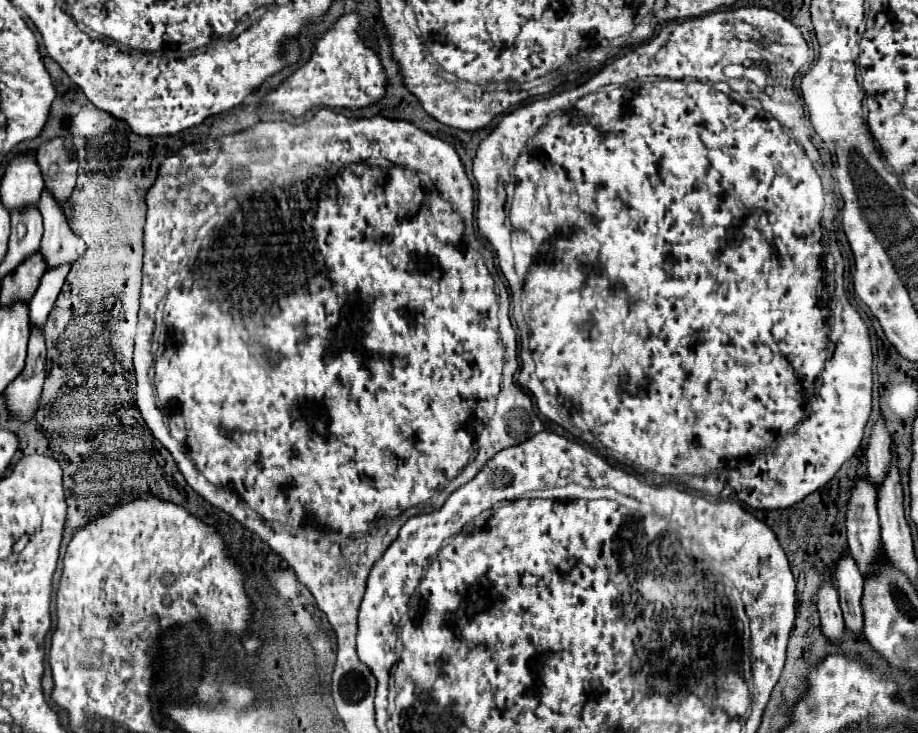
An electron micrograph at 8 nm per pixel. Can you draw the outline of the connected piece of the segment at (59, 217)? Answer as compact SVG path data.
M42 191L38 209L44 217L44 237L40 251L46 259L46 265L56 267L60 263L74 263L84 253L84 243L72 233L62 205L58 205L50 193Z

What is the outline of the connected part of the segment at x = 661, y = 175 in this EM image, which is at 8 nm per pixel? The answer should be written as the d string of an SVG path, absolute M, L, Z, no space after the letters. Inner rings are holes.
M738 7L738 9L728 9L728 11L714 11L714 13L708 13L708 15L704 15L704 17L692 17L692 19L684 19L684 21L668 21L668 23L662 23L662 25L660 25L660 31L658 31L658 35L656 35L656 37L654 37L654 39L648 39L648 41L644 41L644 43L640 43L640 45L638 45L638 47L636 47L636 49L632 49L632 51L630 51L630 53L626 53L626 55L622 55L622 57L618 57L618 59L614 59L614 63L610 63L610 65L606 65L606 67L602 67L602 69L600 69L600 71L598 71L598 73L594 73L594 75L592 75L592 77L590 77L590 79L588 79L588 81L586 81L586 83L582 83L582 85L578 85L578 87L574 87L574 89L568 89L568 91L562 91L562 93L556 93L556 95L550 95L550 97L544 97L544 99L538 99L538 101L528 101L528 103L526 103L526 105L520 105L520 107L516 107L516 109L514 109L514 111L510 111L510 113L506 113L506 115L502 115L502 121L500 121L500 123L498 123L498 125L496 125L496 127L494 127L494 129L492 129L492 133L490 133L490 135L488 135L488 137L486 137L486 139L482 139L482 141L480 141L480 147L478 147L478 151L476 151L476 157L474 157L474 179L476 179L476 185L478 185L478 211L476 211L476 223L478 223L478 233L480 233L480 237L484 237L484 239L488 239L488 241L490 241L490 245L492 245L492 249L494 249L494 251L496 251L496 257L498 257L498 265L500 265L500 271L502 271L502 273L504 273L504 277L506 277L506 281L508 281L508 287L510 287L510 293L512 293L512 297L518 297L518 289L520 289L520 301L518 301L518 303L520 303L520 313L522 313L522 317L524 317L524 321L526 321L526 325L522 325L522 321L516 321L516 323L518 323L518 331L520 331L520 365L522 365L522 369L520 369L520 375L518 375L518 383L520 383L520 385L522 385L522 389L526 389L526 391L530 391L530 393L532 393L532 395L534 395L534 397L536 397L536 403L538 403L538 409L540 409L540 413L542 413L542 415L544 415L544 417L546 417L546 419L550 419L550 421L554 421L554 423L558 423L558 425L562 425L562 427L564 427L564 429L566 429L566 431L570 431L570 433L572 433L572 435L574 435L574 437L578 437L578 439L582 439L582 441L586 441L586 443L590 443L590 445L592 445L592 447L594 447L594 445L596 445L596 449L604 449L604 457L606 457L606 459L610 459L610 458L612 458L612 459L613 459L613 460L614 460L614 461L615 461L615 462L616 462L616 463L618 463L618 464L625 464L625 463L626 463L626 465L627 465L627 466L632 466L632 467L634 467L634 469L635 469L635 470L636 470L636 469L640 469L640 468L641 468L641 467L644 467L644 469L648 469L648 471L654 471L654 473L660 473L660 475L670 475L670 477L674 477L674 479L678 479L678 481L682 481L682 479L690 479L690 481L694 481L694 483L696 483L696 489L698 489L698 491L702 491L702 493L706 493L706 495L712 495L712 497L716 497L716 495L718 495L718 493L720 493L720 499L738 499L738 501L740 501L740 503L744 503L744 505L748 505L748 507L754 507L754 509L786 509L786 507L792 507L792 505L794 505L794 503L798 503L798 501L802 501L802 499L804 499L804 497L808 497L808 495L810 495L810 493L814 493L814 491L818 491L818 489L820 489L820 487L824 487L824 485L826 485L826 483L828 483L828 481L830 481L830 477L834 477L834 473L836 473L836 471L838 471L838 469L840 469L840 467L842 467L842 465L844 465L844 463L846 463L846 461L848 461L848 459L850 459L850 457L852 457L852 455L854 455L854 453L856 453L856 451L858 451L858 447L860 447L860 441L862 441L862 435L864 435L864 427L866 427L866 423L868 423L868 419L870 419L870 413L872 413L872 387L873 387L873 375L874 375L874 373L872 373L872 359L874 359L874 357L872 357L872 341L870 341L870 333L868 333L868 327L866 327L866 323L862 323L862 321L858 321L858 319L860 319L860 315L858 315L858 313L856 313L856 311L854 311L854 307L852 307L852 305L850 305L850 303L848 303L848 297L846 297L846 291L844 291L844 261L842 261L842 255L840 255L840 251L838 251L838 245L836 245L836 243L828 243L828 233L826 233L826 231L824 231L824 229L822 229L822 225L820 225L820 223L821 223L821 222L822 222L822 216L823 216L823 213L824 213L824 212L825 212L825 211L826 211L826 210L828 210L828 209L831 209L831 210L834 210L834 211L835 211L835 212L836 212L836 214L838 214L838 213L839 213L839 210L838 210L838 208L837 208L837 204L836 204L836 203L837 203L837 202L836 202L836 201L837 201L837 200L836 200L836 198L835 198L835 195L834 195L834 193L833 193L833 191L832 191L832 190L831 190L831 189L827 189L827 188L826 188L826 187L824 187L824 186L823 186L823 184L822 184L822 181L821 181L821 179L820 179L820 177L819 177L819 176L818 176L818 173L816 173L816 170L815 170L815 168L814 168L814 166L813 166L813 164L814 164L814 163L819 163L819 164L821 164L821 161L820 161L820 157L818 157L818 151L816 151L816 147L815 147L815 145L814 145L814 143L812 143L812 139L811 139L811 136L810 136L810 134L811 134L811 133L813 133L813 128L812 128L812 126L811 126L811 124L810 124L810 122L809 122L809 120L808 120L808 117L807 117L807 116L806 116L806 127L808 127L808 129L810 129L810 131L808 131L808 133L806 133L806 135L804 135L804 139L800 139L800 143L798 143L798 141L796 141L796 139L794 139L794 135L792 135L792 131L794 131L794 127L796 127L796 129L798 129L798 125L800 125L800 123L792 123L792 121L790 121L790 119L780 119L780 121L779 121L779 122L780 122L780 123L778 123L778 117L774 117L774 115L772 115L772 113L770 113L770 111L768 111L768 109L766 109L766 107L764 107L764 101L770 101L770 96L769 96L769 95L767 95L767 94L766 94L766 93L765 93L765 92L764 92L764 90L763 90L763 89L761 89L761 88L759 88L759 87L757 87L757 86L756 86L756 85L755 85L755 84L758 84L758 66L751 66L751 67L747 67L747 68L746 68L746 67L744 67L744 64L743 64L743 63L744 63L744 59L748 59L748 58L749 58L749 55L750 55L750 53L752 53L752 51L756 51L756 53L758 53L758 57L760 57L760 61L764 61L764 65L770 65L770 67L776 67L776 69L778 69L778 73L784 73L784 77L794 77L794 75L796 75L796 73L798 73L798 69L800 69L800 67L802 67L802 65L804 65L804 63L806 63L806 61L808 61L808 45L806 45L806 41L804 41L804 37L802 37L802 33L800 33L800 29L798 29L798 27L796 27L796 25L792 25L792 23L790 23L790 21L788 21L788 19L784 19L784 17L782 17L782 15L778 15L778 13L776 13L776 11L772 11L772 9L766 9L766 7ZM512 167L514 167L514 171L512 171L512 177L514 177L514 179L516 179L516 187L514 187L514 195L512 195L512 203L511 203L511 200L509 200L509 199L508 199L508 198L507 198L507 201L506 201L506 183L508 183L508 179L510 179L510 169L512 169ZM824 251L826 251L826 255L830 255L830 257L834 257L834 259L832 259L832 261L834 261L834 263L830 263L830 265L828 265L828 273L826 273L826 267L824 267ZM534 373L536 373L536 377L538 377L538 379L540 379L540 381L542 381L542 385L544 385L544 389L542 389L542 385L534 385ZM816 375L818 375L818 381L816 381L816 383L814 383L814 389L818 389L818 397L814 397L814 407L810 407L810 409L804 409L804 403L806 403L806 401L804 401L804 389L806 389L806 383L812 383L812 381L814 381L814 379L816 379ZM566 403L568 403L568 405L570 405L570 409L568 409L568 411L566 411L566 409L562 409L562 407L564 407L564 405L566 405ZM802 409L804 409L804 419L802 419L802 421L800 421L800 423L798 423L798 425L796 425L796 427L794 427L794 429L792 429L792 425L794 425L794 421L798 421L798 413L802 413Z

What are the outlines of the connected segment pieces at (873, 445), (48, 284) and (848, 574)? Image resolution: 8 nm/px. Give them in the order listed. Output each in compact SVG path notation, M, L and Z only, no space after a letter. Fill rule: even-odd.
M882 419L872 429L872 437L870 437L866 457L868 457L868 477L870 477L872 485L876 487L876 493L878 493L878 489L882 487L882 481L886 479L890 461L892 461L890 435L888 435Z
M62 265L62 269L46 269L40 285L30 299L30 325L42 327L46 323L46 317L64 285L64 279L70 271L70 265Z
M842 555L842 559L836 563L836 579L838 579L838 595L840 595L840 607L844 613L846 629L850 633L862 635L864 579L862 579L852 555Z

